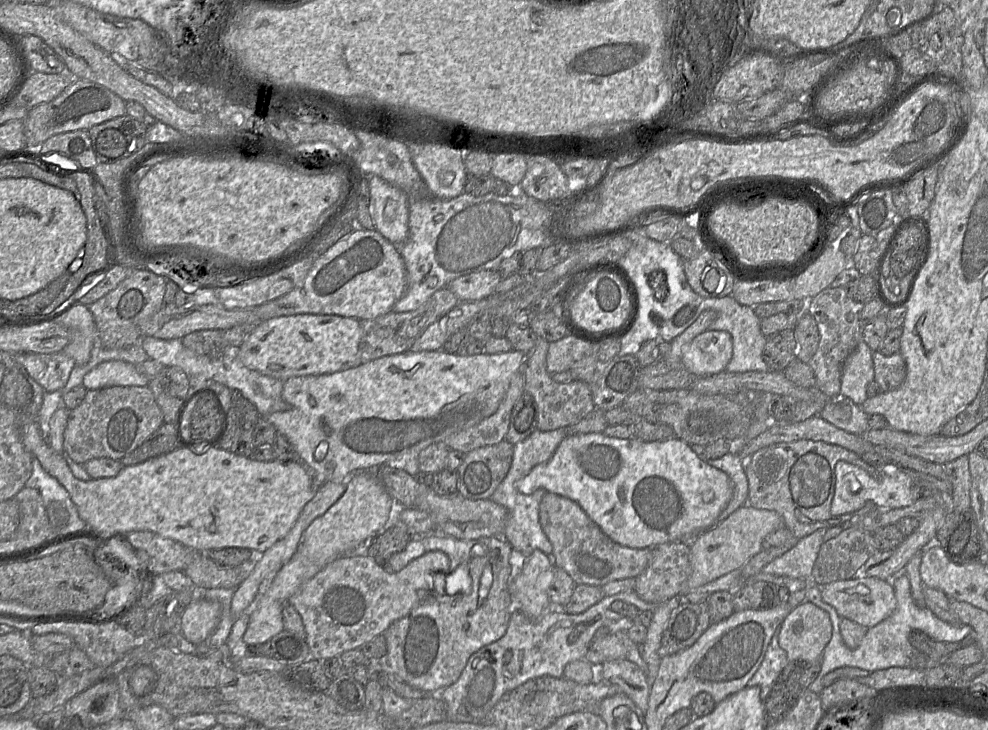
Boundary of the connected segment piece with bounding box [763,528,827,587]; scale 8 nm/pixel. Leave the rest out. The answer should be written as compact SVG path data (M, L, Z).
M826 528L815 530L781 556L768 563L763 572L788 576L806 581L806 587L812 585L812 571L821 545L826 541Z

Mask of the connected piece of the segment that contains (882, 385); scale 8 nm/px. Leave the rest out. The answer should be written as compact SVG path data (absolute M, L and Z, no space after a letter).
M872 351L874 382L879 386L875 395L898 388L906 378L906 363L900 353L884 355Z

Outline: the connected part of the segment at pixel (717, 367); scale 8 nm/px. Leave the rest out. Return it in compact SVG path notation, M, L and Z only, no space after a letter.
M707 330L683 347L682 365L688 372L705 377L725 371L732 355L731 335Z

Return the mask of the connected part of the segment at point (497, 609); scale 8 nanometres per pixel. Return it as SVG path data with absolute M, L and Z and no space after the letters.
M434 532L427 536L412 538L403 551L395 553L389 558L387 569L390 572L398 572L412 560L430 551L445 553L450 559L449 570L453 570L459 564L466 562L472 579L471 590L466 594L448 595L445 592L445 573L439 573L436 578L435 589L424 592L424 597L422 597L420 603L409 614L393 622L383 634L387 644L385 664L396 677L426 693L436 692L455 683L472 654L504 636L513 611L509 584L515 574L514 560L523 563L526 559L519 553L515 553L510 543L501 536L459 540Z

